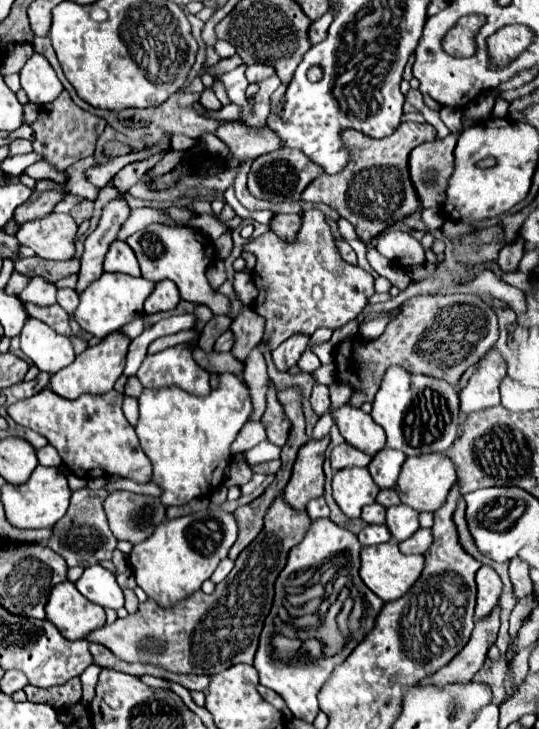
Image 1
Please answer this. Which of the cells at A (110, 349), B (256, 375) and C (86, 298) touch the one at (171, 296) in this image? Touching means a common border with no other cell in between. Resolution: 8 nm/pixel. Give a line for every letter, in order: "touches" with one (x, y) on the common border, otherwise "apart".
A: apart
B: apart
C: touches (147, 298)

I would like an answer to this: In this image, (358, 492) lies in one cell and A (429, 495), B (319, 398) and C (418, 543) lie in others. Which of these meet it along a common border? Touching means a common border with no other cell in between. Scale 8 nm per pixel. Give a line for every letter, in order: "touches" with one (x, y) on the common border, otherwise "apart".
A: apart
B: apart
C: apart

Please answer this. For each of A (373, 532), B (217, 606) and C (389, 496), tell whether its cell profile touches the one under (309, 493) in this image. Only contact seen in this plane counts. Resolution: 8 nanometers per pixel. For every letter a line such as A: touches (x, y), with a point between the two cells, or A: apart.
A: apart
B: touches (290, 505)
C: apart

